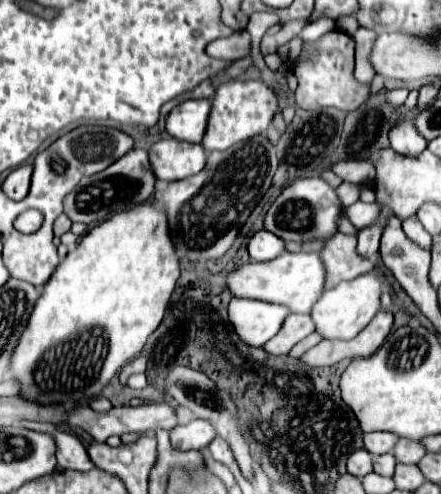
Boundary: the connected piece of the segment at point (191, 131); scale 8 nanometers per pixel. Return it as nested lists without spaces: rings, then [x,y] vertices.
[[[186,100],[178,104],[166,118],[166,132],[172,138],[200,142],[206,130],[210,100]]]

